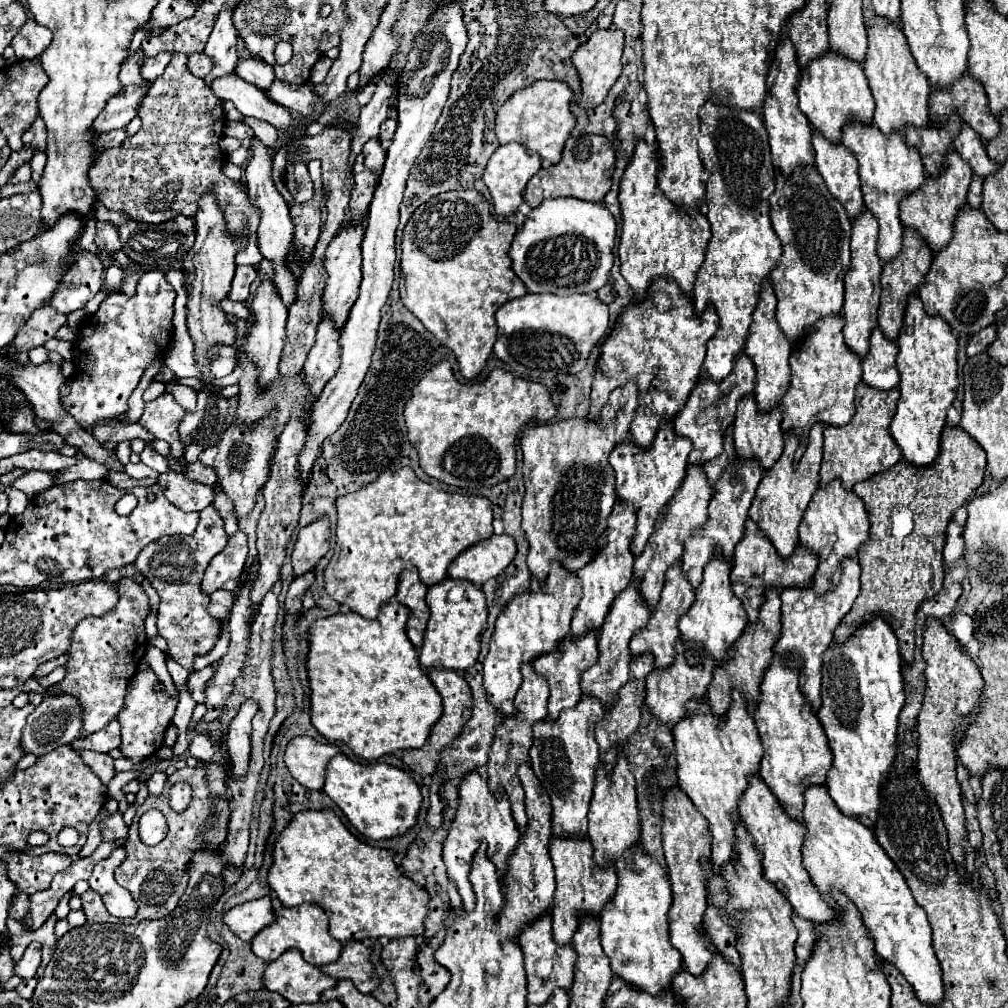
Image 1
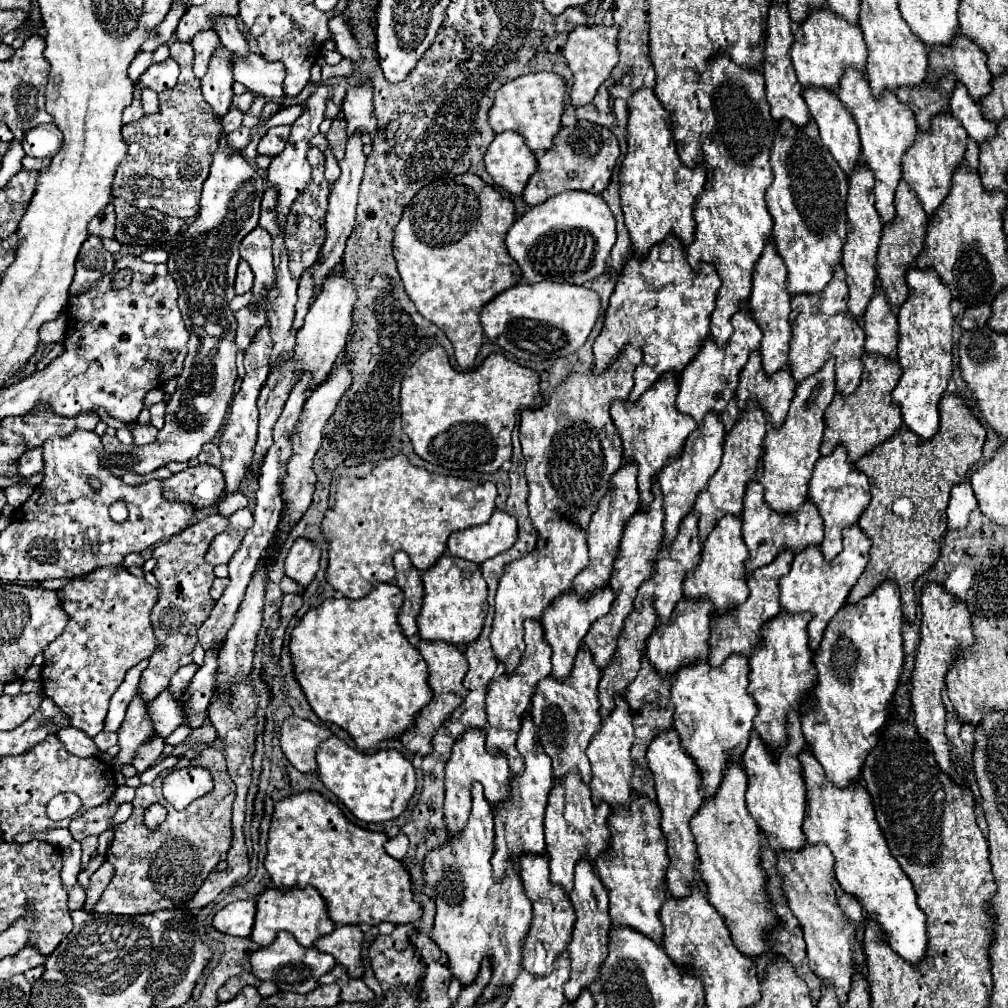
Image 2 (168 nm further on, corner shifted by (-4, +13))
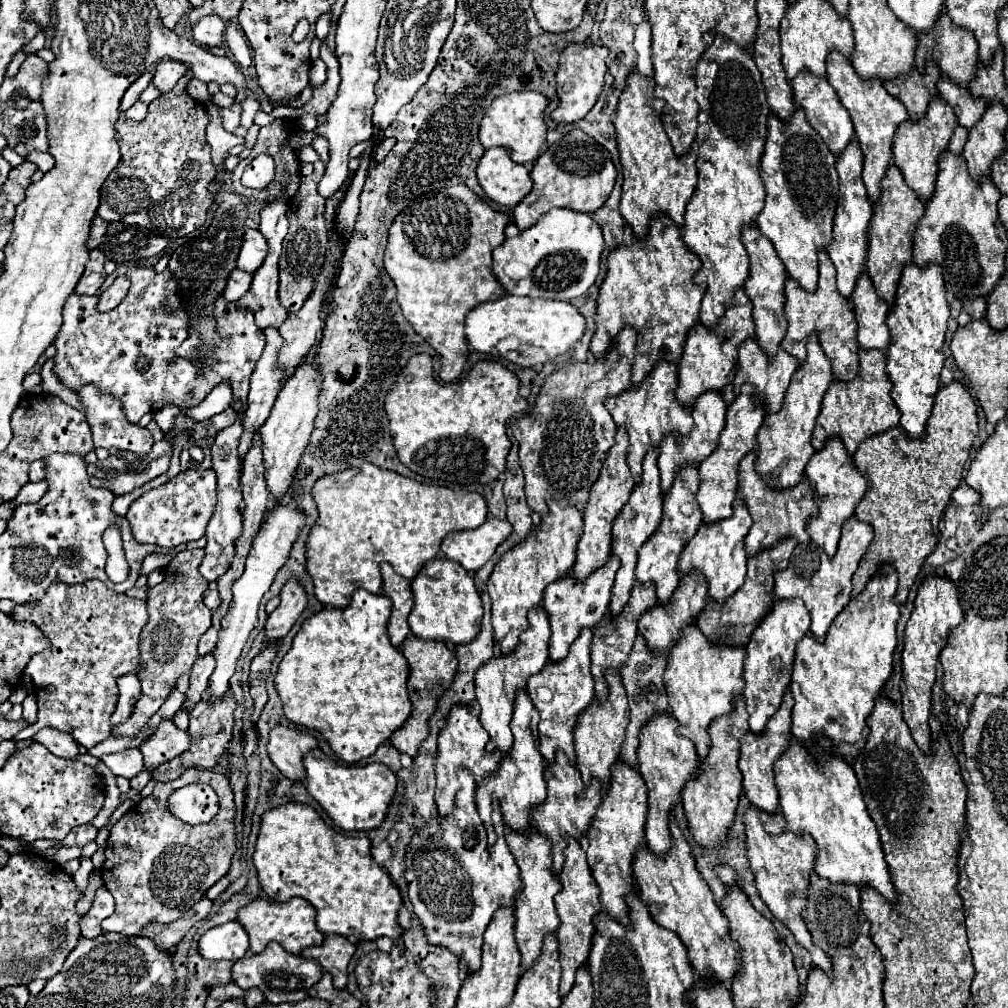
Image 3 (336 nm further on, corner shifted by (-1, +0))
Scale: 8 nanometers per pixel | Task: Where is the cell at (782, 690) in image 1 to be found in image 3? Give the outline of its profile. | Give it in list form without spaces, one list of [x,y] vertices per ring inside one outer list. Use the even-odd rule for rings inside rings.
[[[775,601],[769,615],[761,621],[761,625],[753,631],[751,641],[747,643],[747,659],[745,659],[745,689],[743,701],[749,713],[749,725],[753,735],[761,735],[769,717],[781,707],[781,699],[791,683],[791,667],[795,661],[797,641],[801,641],[809,633],[809,613],[803,601]]]

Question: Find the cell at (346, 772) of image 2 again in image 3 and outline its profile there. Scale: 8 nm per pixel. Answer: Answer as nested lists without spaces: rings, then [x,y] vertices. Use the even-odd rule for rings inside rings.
[[[311,749],[303,757],[303,763],[307,771],[307,791],[317,799],[337,827],[345,831],[369,831],[381,827],[397,789],[397,775],[387,765],[343,765],[327,757],[321,749]]]

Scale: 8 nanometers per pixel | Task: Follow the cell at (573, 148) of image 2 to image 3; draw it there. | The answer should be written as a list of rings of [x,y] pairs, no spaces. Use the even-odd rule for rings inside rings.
[[[573,129],[565,133],[555,145],[547,147],[535,161],[531,171],[533,189],[515,207],[513,211],[515,225],[523,231],[555,207],[567,207],[581,213],[593,213],[609,197],[615,185],[615,177],[617,177],[617,171],[609,151],[597,141],[593,141],[593,137],[585,135],[581,129]]]

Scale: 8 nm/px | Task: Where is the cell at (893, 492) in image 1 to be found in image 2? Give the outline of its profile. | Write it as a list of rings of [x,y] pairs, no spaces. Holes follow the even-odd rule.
[[[944,394],[938,404],[938,412],[940,428],[932,440],[922,440],[906,426],[900,426],[898,434],[856,460],[856,468],[870,480],[872,500],[862,512],[858,524],[872,540],[872,548],[870,562],[856,586],[850,590],[848,602],[858,602],[880,582],[894,578],[900,588],[902,612],[908,622],[916,618],[912,584],[920,574],[928,572],[940,556],[940,544],[948,522],[946,506],[950,488],[966,480],[968,470],[982,456],[982,444],[986,438],[984,426],[964,398]]]

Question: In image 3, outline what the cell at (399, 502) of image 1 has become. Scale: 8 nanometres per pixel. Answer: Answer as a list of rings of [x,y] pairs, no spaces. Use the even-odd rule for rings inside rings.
[[[365,463],[351,479],[345,479],[343,473],[321,477],[313,485],[313,499],[319,509],[319,519],[311,529],[307,541],[307,569],[315,583],[315,597],[323,605],[339,609],[345,609],[349,605],[351,595],[357,589],[381,593],[381,561],[389,561],[399,575],[403,575],[405,579],[413,579],[427,561],[437,557],[439,545],[447,537],[447,533],[477,529],[487,519],[487,501],[479,493],[425,485],[415,479],[407,479],[395,471],[379,469],[371,463]]]

